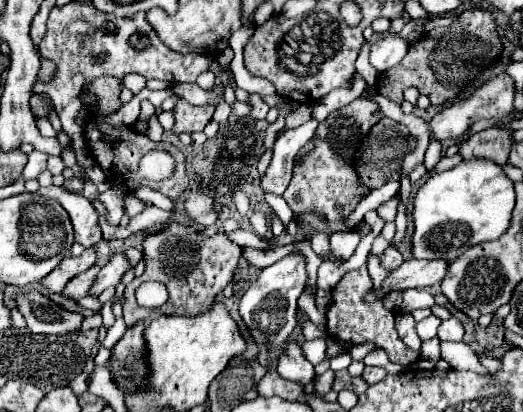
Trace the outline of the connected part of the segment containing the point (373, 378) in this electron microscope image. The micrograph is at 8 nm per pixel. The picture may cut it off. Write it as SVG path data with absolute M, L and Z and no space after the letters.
M366 366L364 372L362 372L362 378L364 378L370 386L376 384L376 382L380 382L384 376L386 376L386 370L380 368L380 366Z

